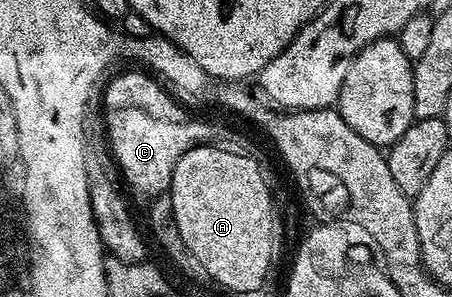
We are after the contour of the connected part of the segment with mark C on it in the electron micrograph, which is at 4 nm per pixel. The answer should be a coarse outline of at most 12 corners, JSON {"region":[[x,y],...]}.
{"region":[[113,109],[108,141],[140,197],[172,188],[178,159],[231,128]]}

